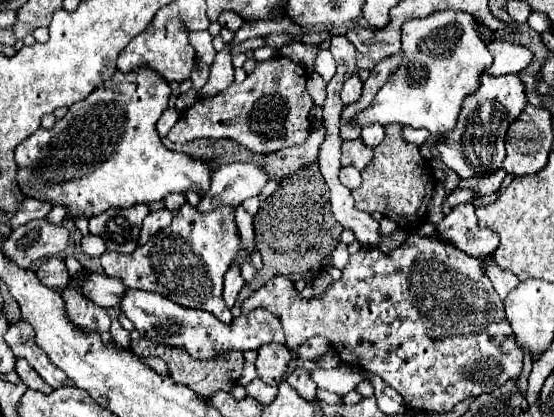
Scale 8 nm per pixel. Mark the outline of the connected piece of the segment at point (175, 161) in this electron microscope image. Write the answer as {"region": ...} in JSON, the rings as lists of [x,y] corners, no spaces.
{"region":[[[138,68],[128,74],[116,72],[102,88],[96,88],[90,92],[90,96],[70,106],[68,114],[58,120],[52,130],[40,128],[16,148],[16,162],[20,164],[18,184],[22,184],[24,196],[50,200],[52,204],[64,204],[68,206],[72,218],[78,214],[90,218],[112,206],[128,208],[138,202],[150,204],[154,200],[164,200],[164,196],[172,192],[184,194],[194,190],[198,196],[208,192],[212,176],[210,164],[202,158],[172,152],[160,140],[156,123],[168,108],[168,100],[168,82],[156,72],[150,72],[150,68]]]}

